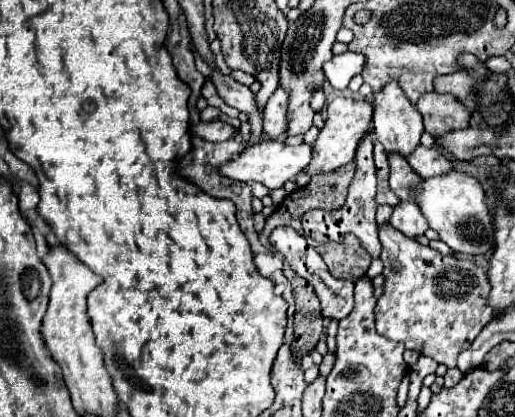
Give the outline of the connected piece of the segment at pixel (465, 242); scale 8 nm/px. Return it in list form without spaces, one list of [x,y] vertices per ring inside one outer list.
[[[452,170],[450,174],[428,178],[420,186],[418,204],[430,228],[434,228],[440,234],[440,240],[444,240],[454,252],[478,256],[478,254],[486,254],[488,250],[492,250],[494,246],[490,238],[490,232],[494,232],[492,216],[486,204],[484,190],[474,176],[468,176],[462,170]]]

